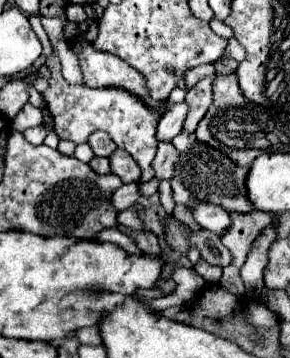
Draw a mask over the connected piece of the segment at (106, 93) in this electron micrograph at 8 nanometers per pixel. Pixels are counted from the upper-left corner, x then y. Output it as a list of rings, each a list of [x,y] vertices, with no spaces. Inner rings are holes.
[[[55,51],[47,57],[47,65],[51,69],[51,81],[43,97],[47,101],[47,109],[53,115],[57,135],[73,143],[85,143],[93,131],[99,131],[99,129],[107,131],[111,139],[117,143],[117,147],[123,147],[139,163],[141,173],[143,173],[141,183],[153,179],[155,171],[151,163],[157,151],[155,131],[157,131],[159,115],[153,113],[145,103],[141,103],[137,97],[133,97],[131,93],[123,89],[91,89],[85,85],[69,85],[61,77],[61,63]]]

